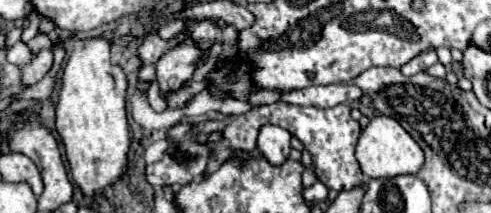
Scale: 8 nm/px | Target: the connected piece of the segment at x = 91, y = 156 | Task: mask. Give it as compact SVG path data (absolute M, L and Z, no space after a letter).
M84 38L76 40L72 54L62 72L60 80L60 98L56 104L56 130L64 142L66 158L70 164L70 172L74 182L78 182L80 190L88 196L98 194L106 188L106 184L114 184L124 172L128 162L128 146L130 146L130 126L126 114L126 88L128 80L120 66L112 64L110 60L110 44L100 38Z

